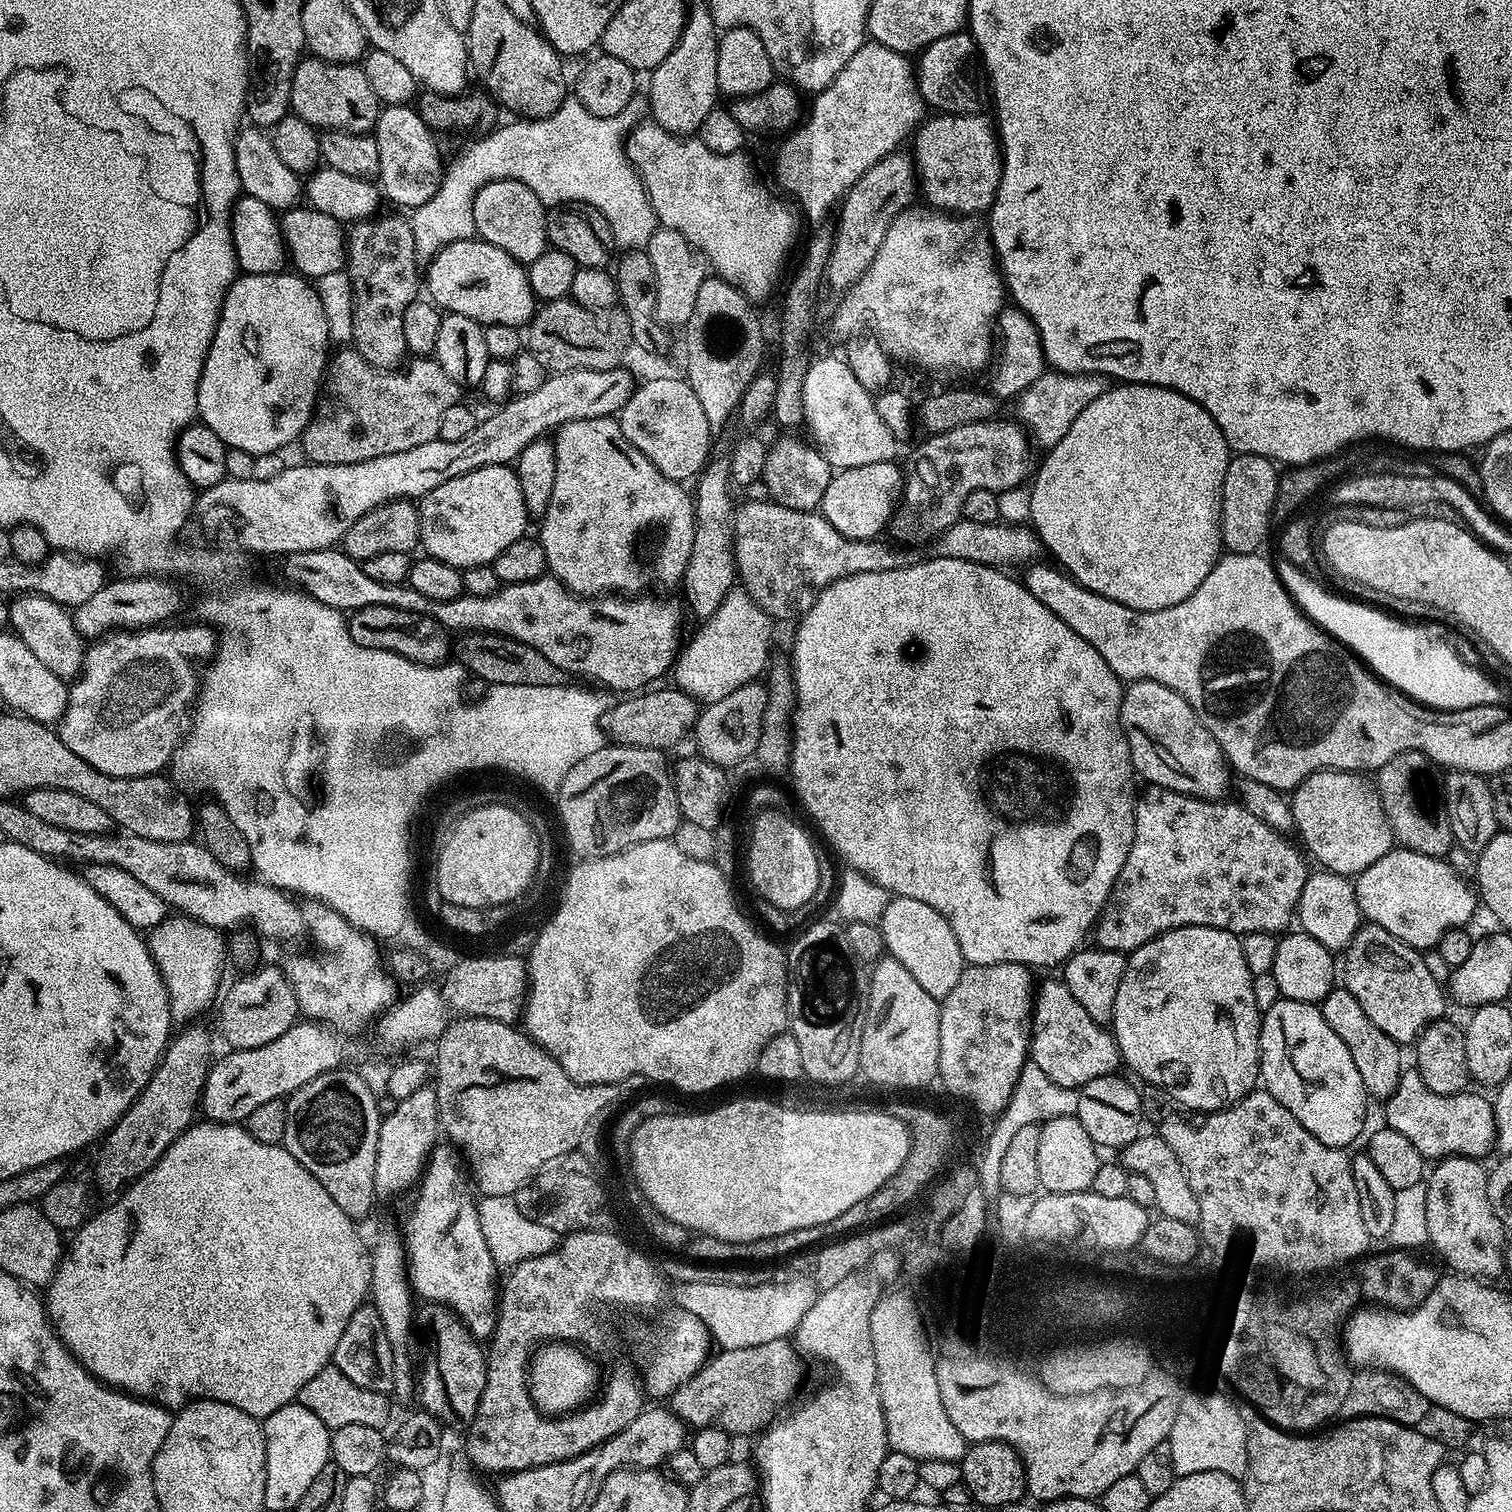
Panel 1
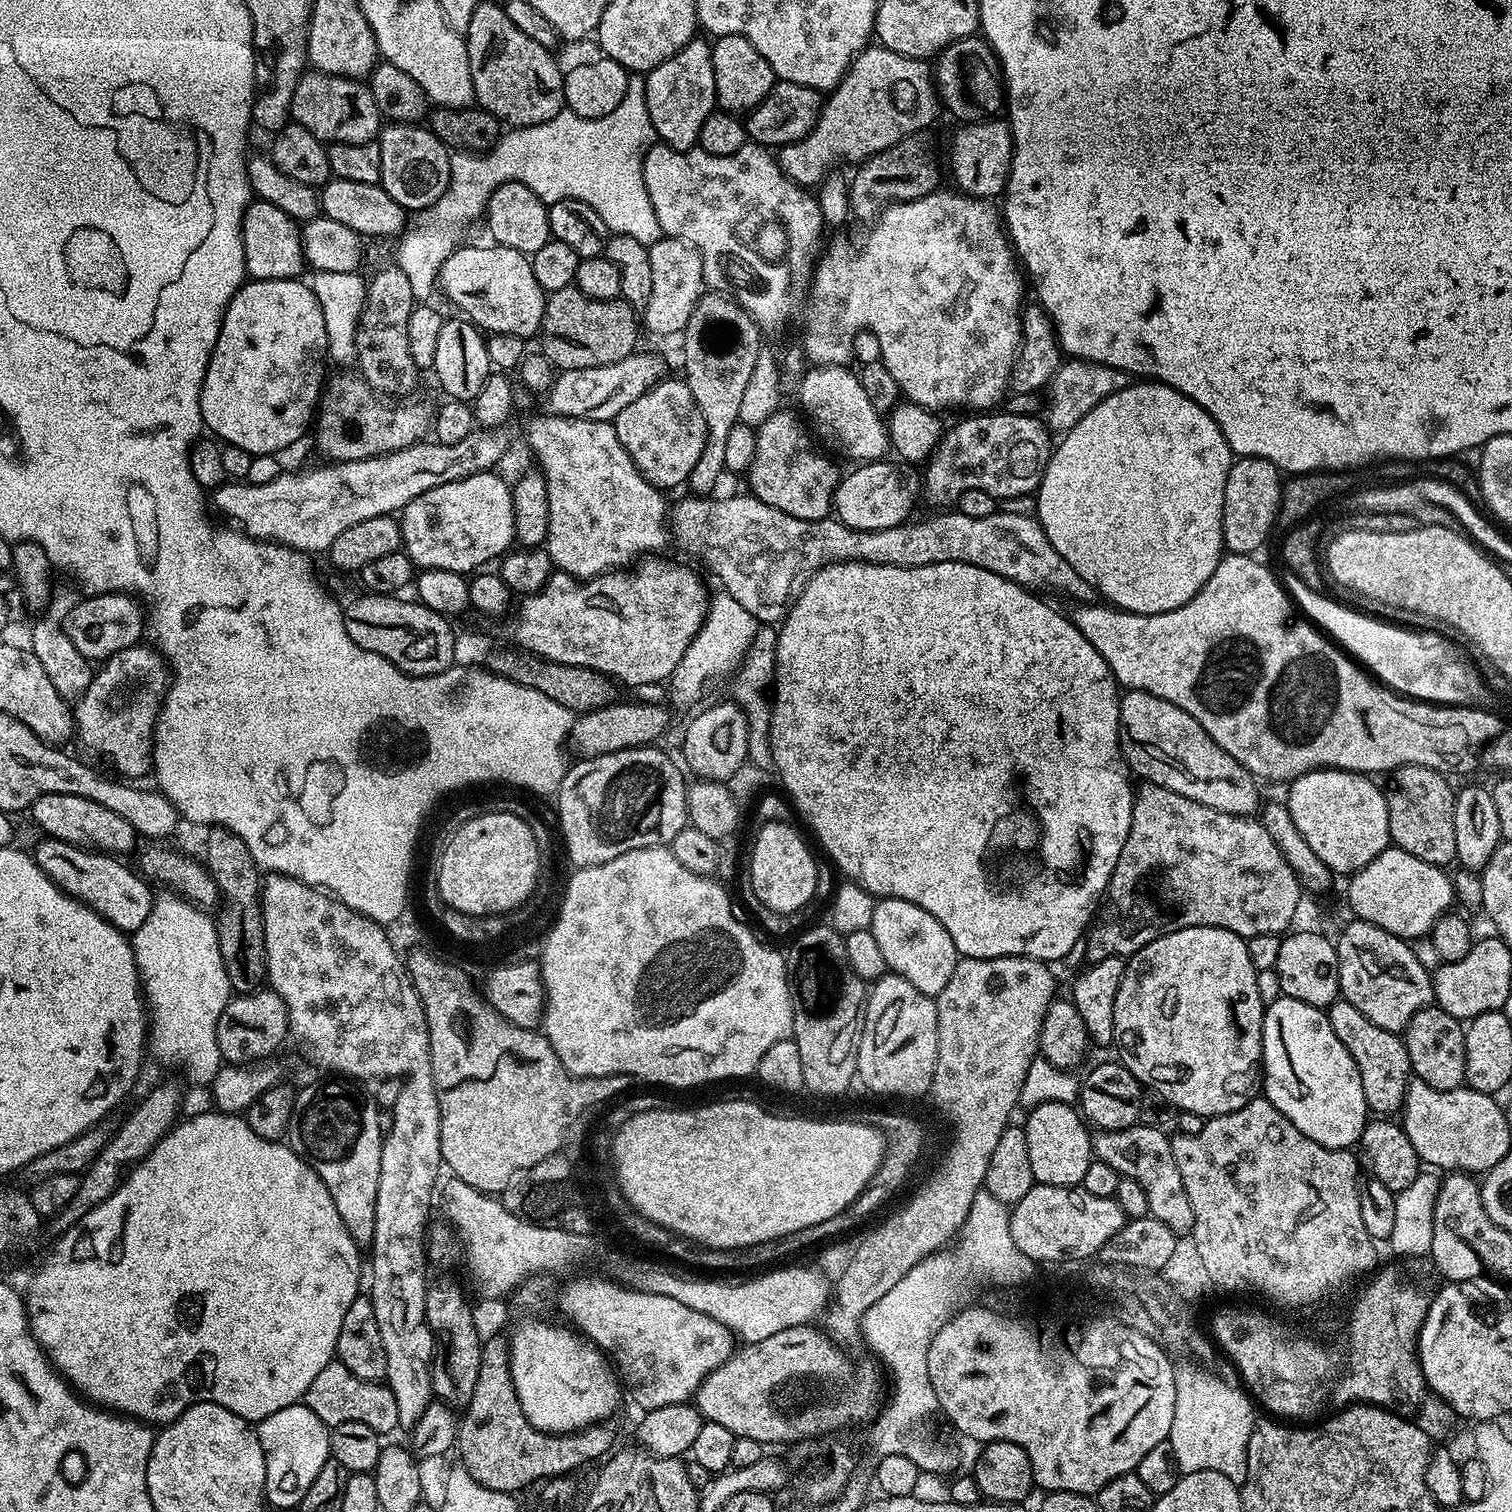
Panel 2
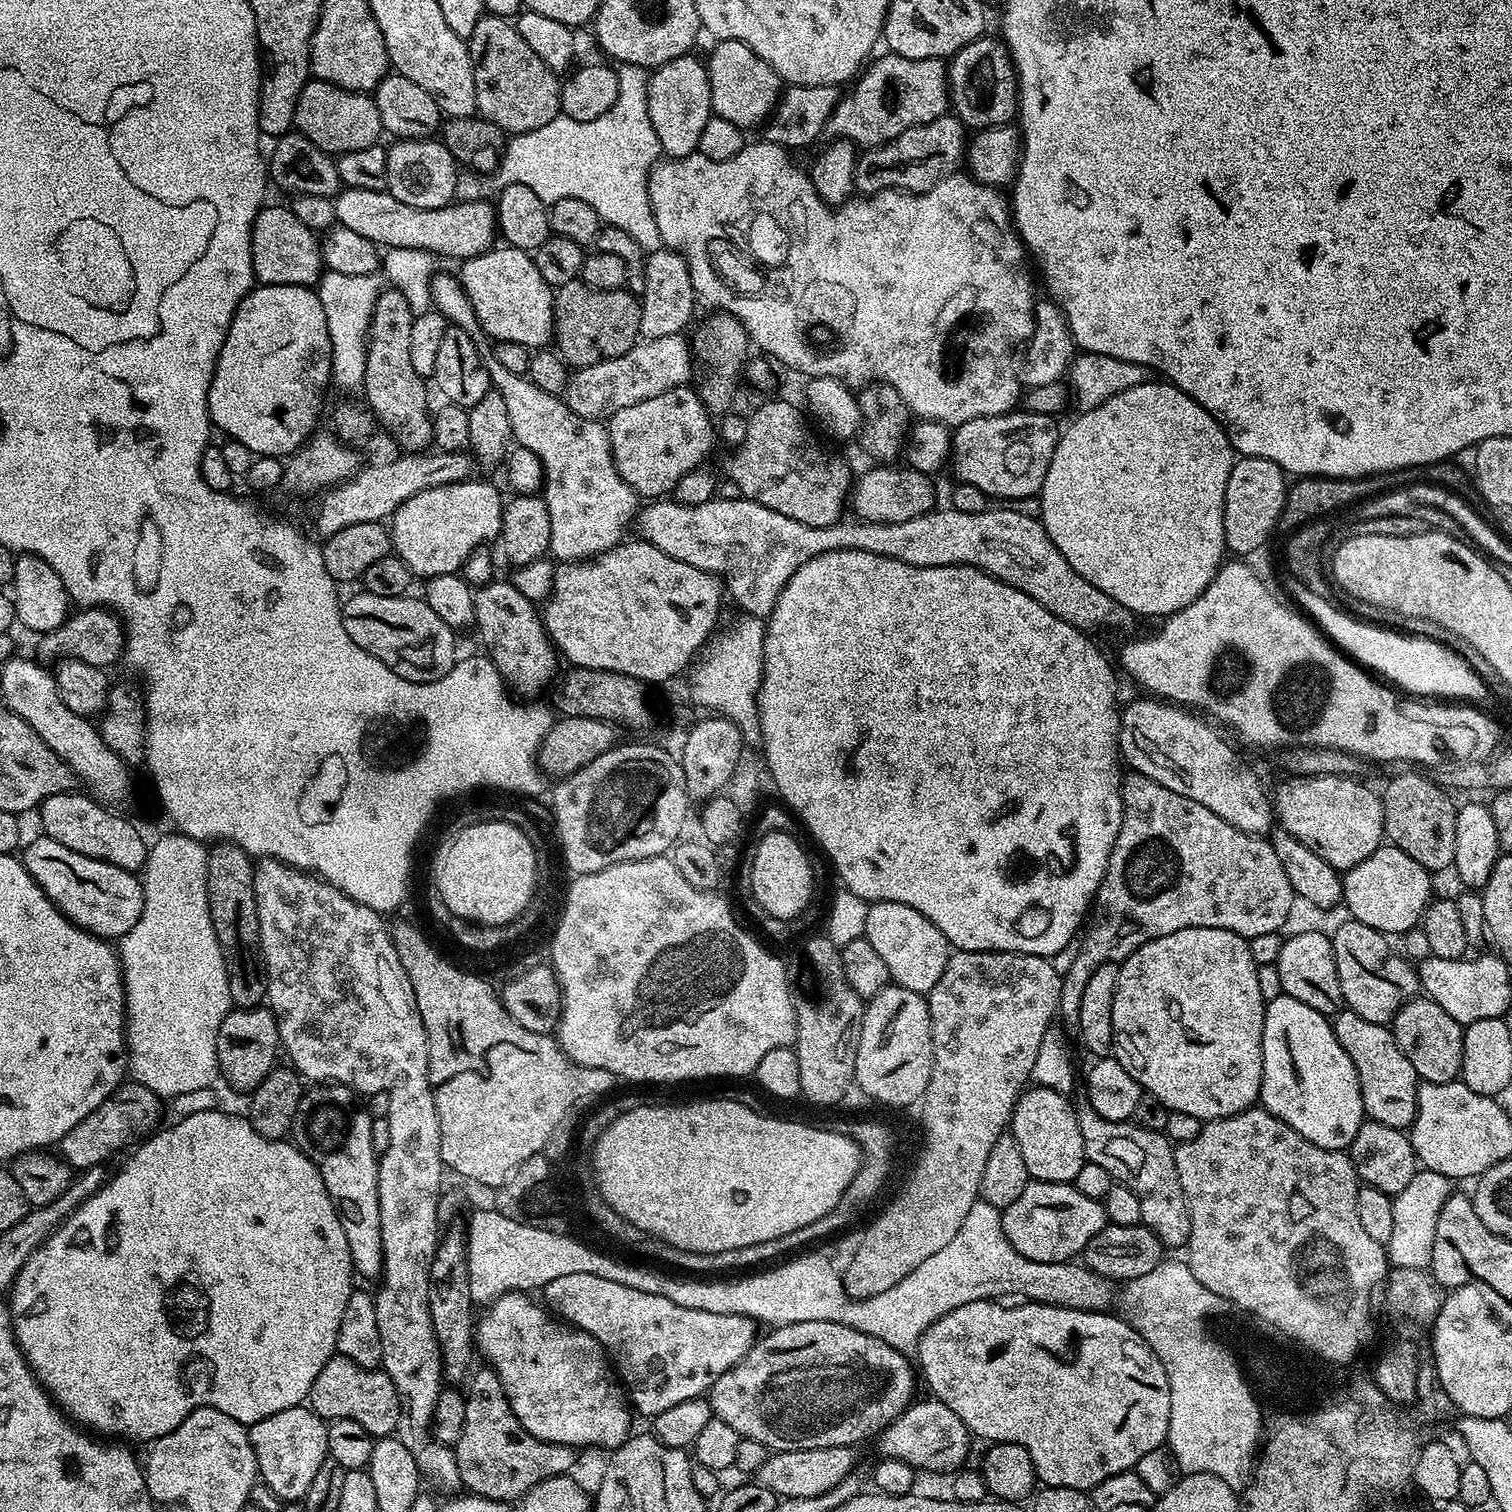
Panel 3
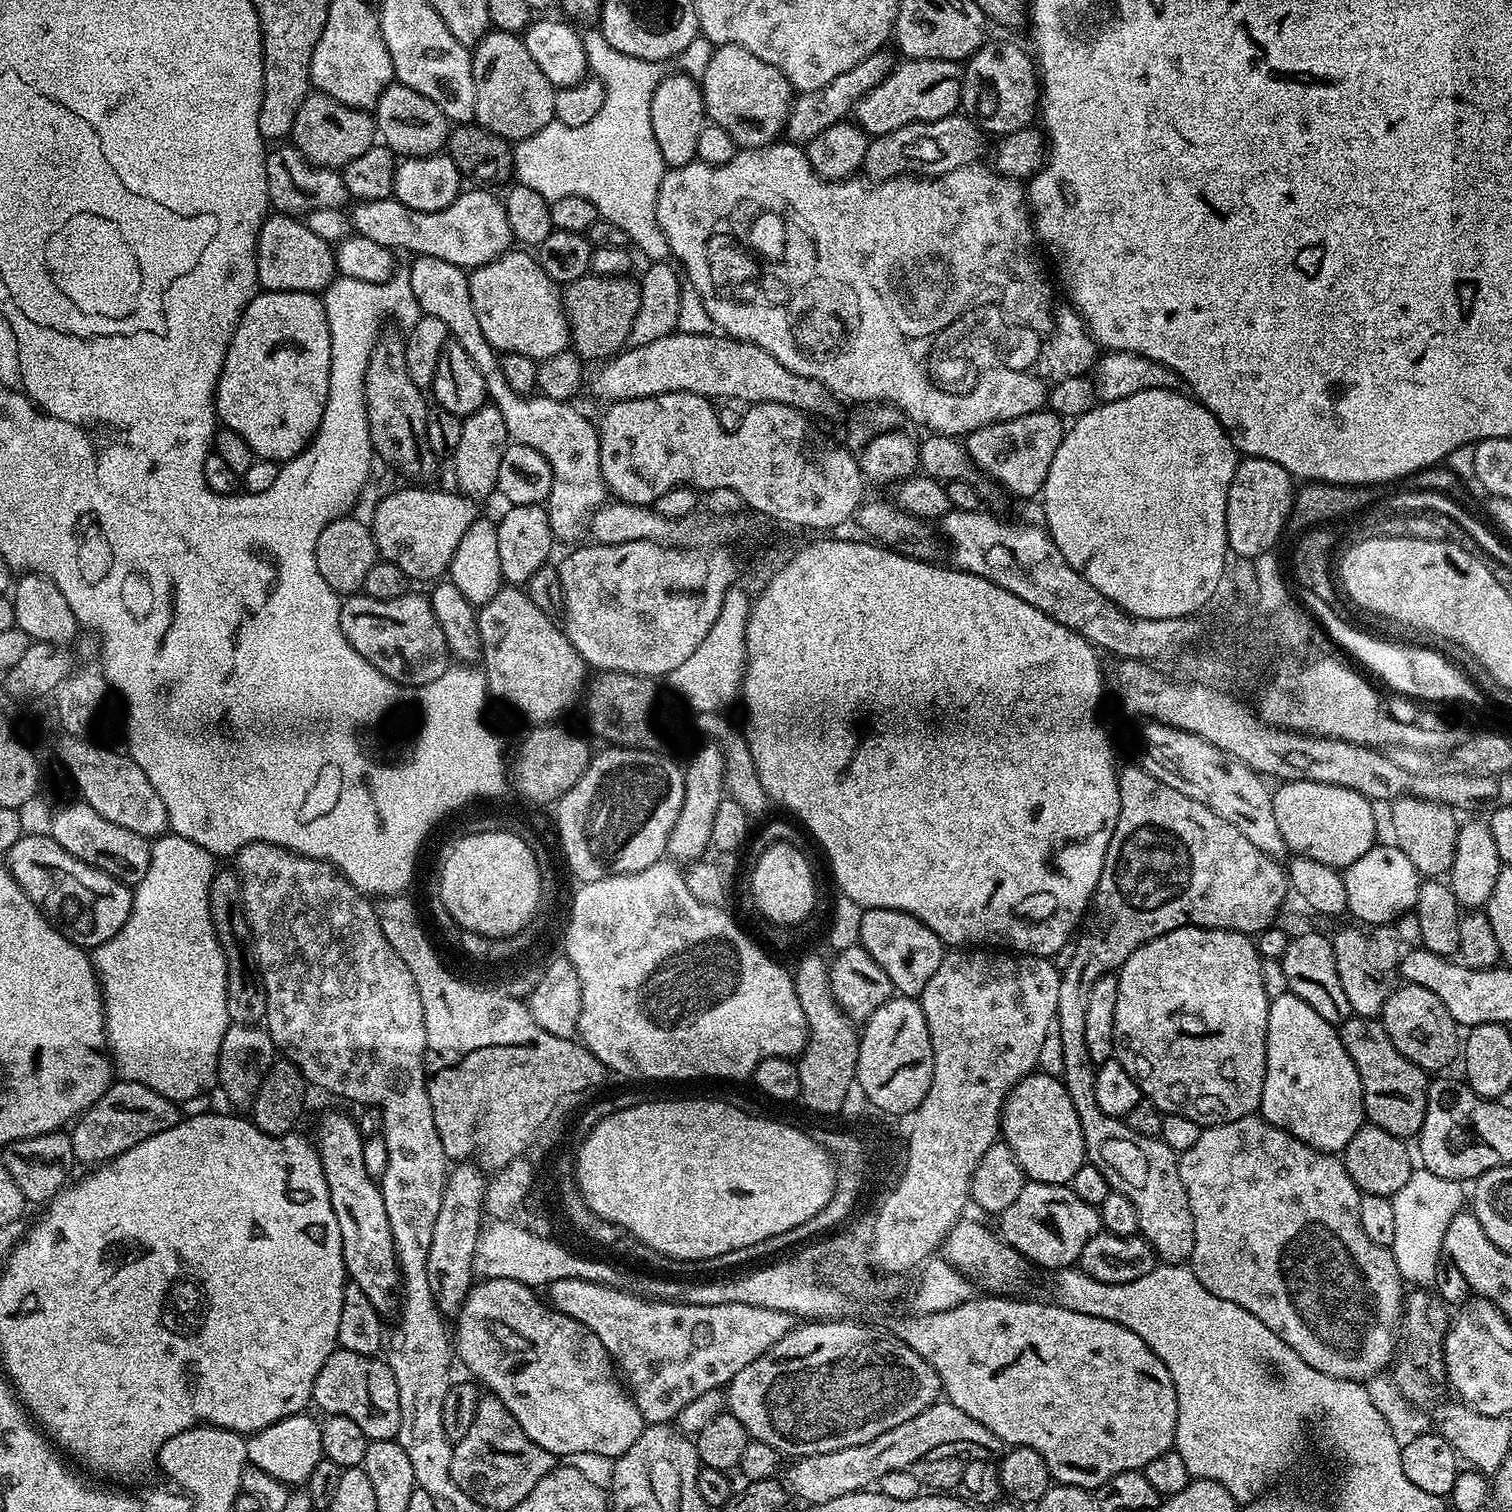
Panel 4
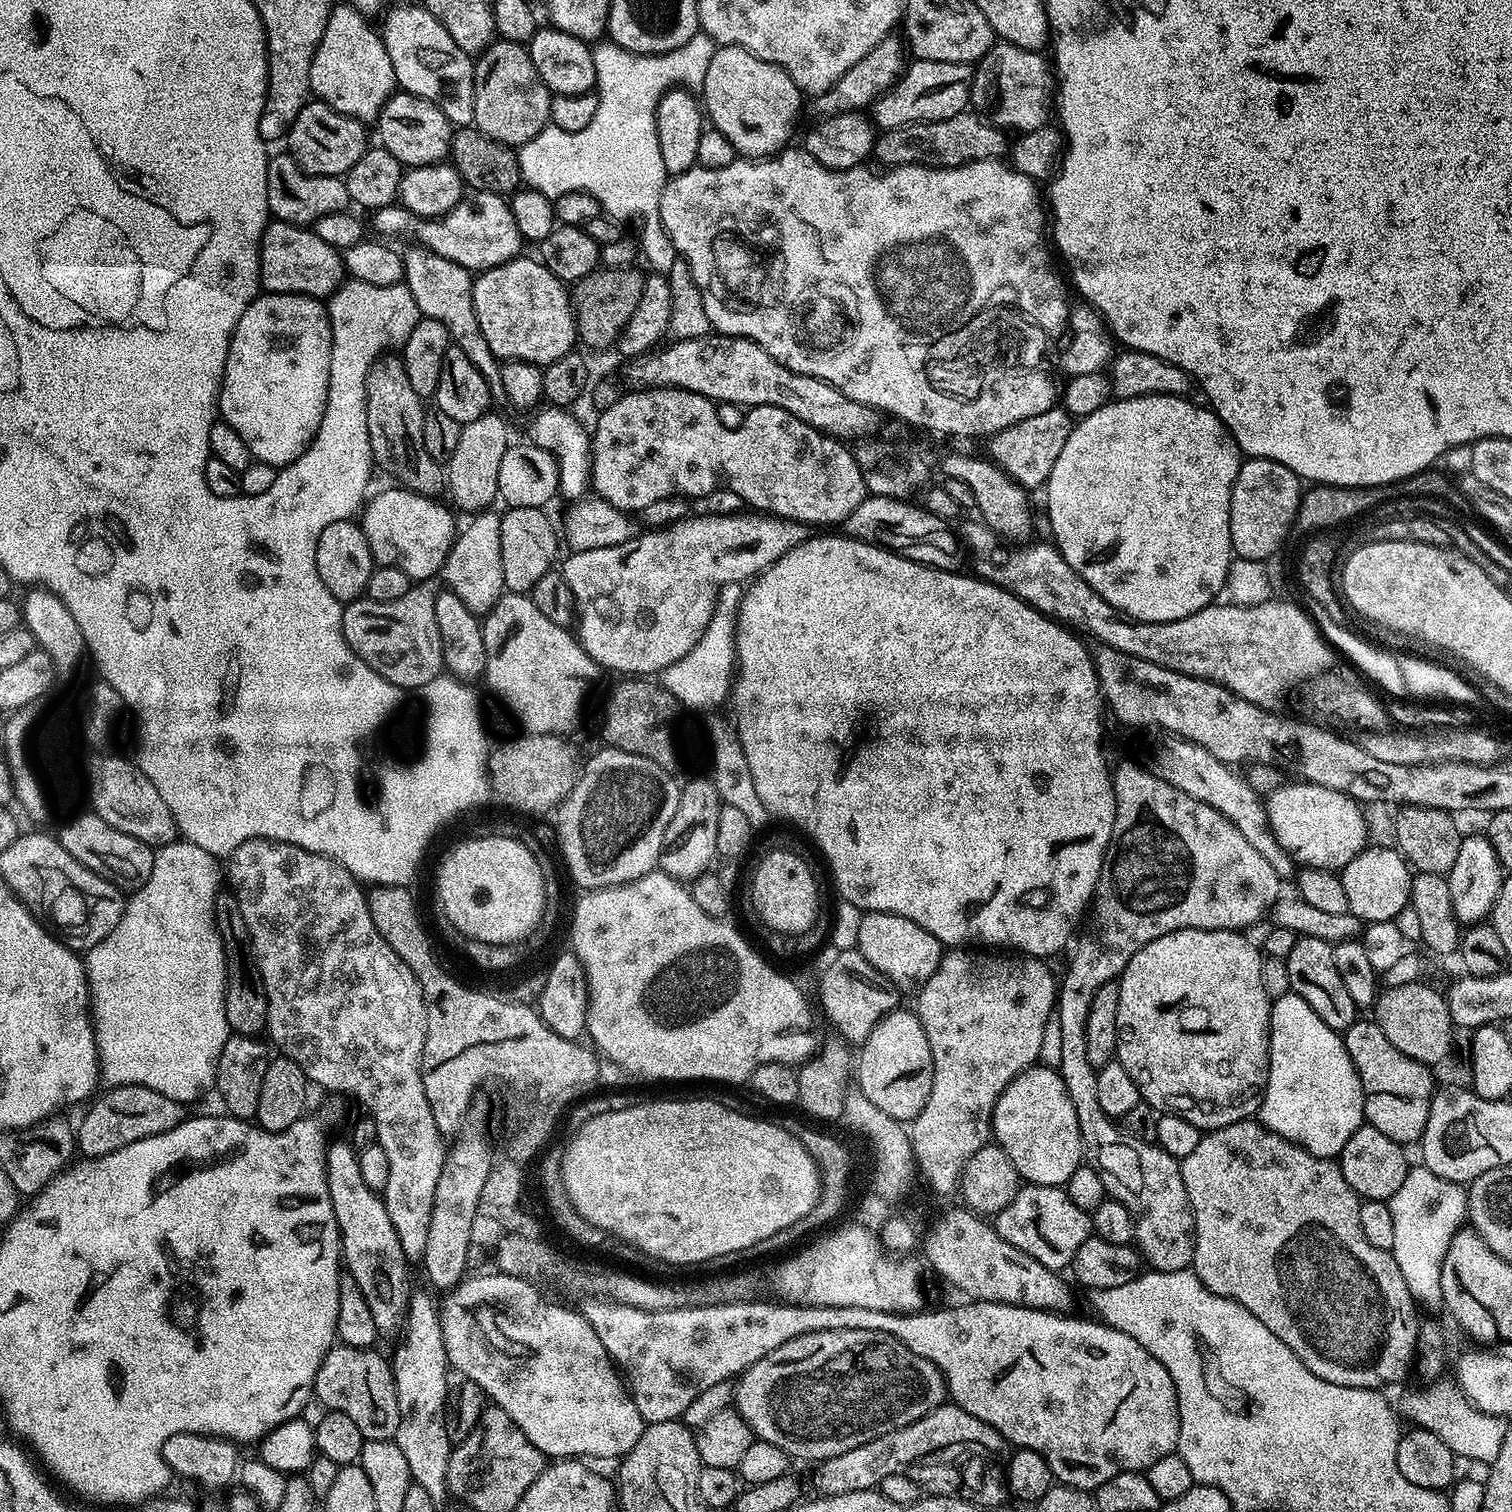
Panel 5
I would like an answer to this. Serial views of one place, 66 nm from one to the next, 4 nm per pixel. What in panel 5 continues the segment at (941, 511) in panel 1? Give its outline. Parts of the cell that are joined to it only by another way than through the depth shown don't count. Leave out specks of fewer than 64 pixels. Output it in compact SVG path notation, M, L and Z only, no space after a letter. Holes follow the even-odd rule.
M1057 406L1042 414L1034 414L1034 418L1026 418L1006 430L992 433L987 441L987 455L993 464L997 464L1024 489L1033 490L1039 484L1040 487L1047 485L1050 470L1054 470L1054 462L1058 462L1058 454L1062 454L1062 446L1066 446L1066 438L1070 438L1073 427L1071 413L1065 407Z

